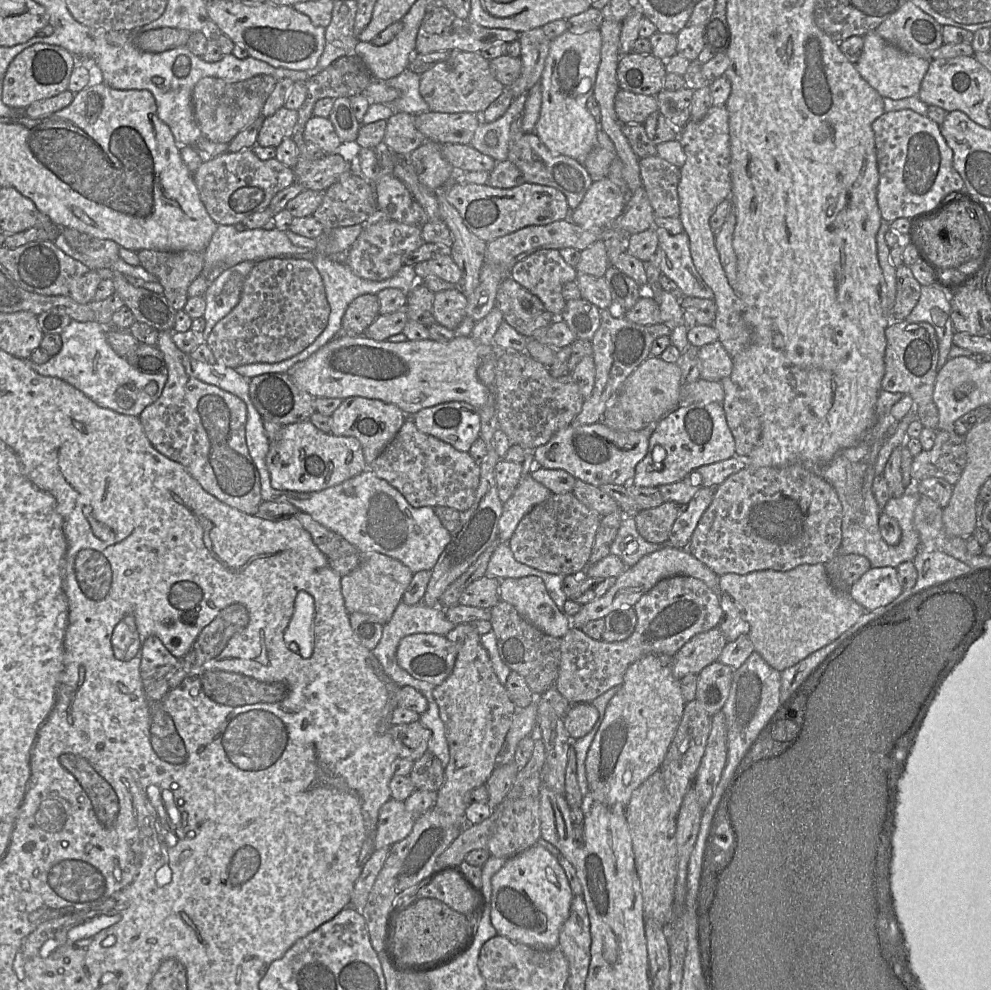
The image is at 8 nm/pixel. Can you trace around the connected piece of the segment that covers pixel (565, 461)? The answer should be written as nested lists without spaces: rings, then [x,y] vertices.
[[[602,422],[591,425],[569,425],[555,433],[544,445],[533,450],[533,457],[540,468],[560,469],[576,479],[594,486],[631,483],[636,465],[647,455],[649,439],[655,424],[636,431],[616,431]]]

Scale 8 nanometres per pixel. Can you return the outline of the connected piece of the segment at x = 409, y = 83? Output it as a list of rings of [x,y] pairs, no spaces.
[[[406,69],[400,75],[384,82],[399,92],[398,98],[389,104],[394,112],[404,112],[413,116],[430,112],[419,91],[419,75]]]

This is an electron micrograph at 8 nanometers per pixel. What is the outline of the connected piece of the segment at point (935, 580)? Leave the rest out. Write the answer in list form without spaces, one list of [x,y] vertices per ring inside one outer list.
[[[918,551],[912,562],[917,570],[916,583],[909,589],[903,589],[892,601],[893,606],[923,589],[973,572],[965,563],[937,551]]]

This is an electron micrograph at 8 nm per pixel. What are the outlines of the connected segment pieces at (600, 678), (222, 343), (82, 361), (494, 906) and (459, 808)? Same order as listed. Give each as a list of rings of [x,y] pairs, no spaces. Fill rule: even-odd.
[[[674,575],[657,582],[633,606],[637,614],[634,632],[620,642],[595,640],[581,629],[570,628],[561,640],[561,660],[556,690],[571,706],[592,703],[609,689],[620,686],[628,667],[648,654],[675,656],[694,635],[717,627],[722,616],[719,595],[702,580]]]
[[[270,258],[256,263],[244,281],[238,304],[215,324],[205,343],[216,363],[229,368],[253,363],[277,363],[297,355],[312,344],[327,327],[329,315],[330,306],[322,277],[310,260]]]
[[[72,320],[60,334],[62,348],[59,353],[51,356],[46,363],[29,363],[29,366],[42,376],[56,377],[67,382],[102,408],[138,417],[147,406],[160,397],[167,382],[167,374],[145,374],[135,369],[125,357],[120,357],[111,348],[106,339],[105,328],[97,321],[79,322]],[[150,382],[155,382],[158,385],[158,390],[154,395],[148,395],[144,392],[144,387]],[[116,392],[117,395],[120,392],[122,401],[128,404],[132,403],[132,406],[129,408],[120,407],[116,400]]]
[[[535,845],[507,859],[505,865],[492,877],[489,902],[490,919],[497,933],[512,941],[538,949],[558,947],[560,930],[568,919],[574,894],[565,870],[556,856],[542,846]]]
[[[471,623],[456,625],[445,637],[455,644],[457,658],[450,676],[433,688],[433,697],[445,725],[450,759],[445,767],[444,784],[437,792],[437,801],[432,809],[449,823],[464,828],[467,825],[466,809],[474,803],[470,800],[470,793],[485,785],[498,766],[496,758],[516,709],[524,708],[514,705],[505,686],[499,682],[480,635]]]

